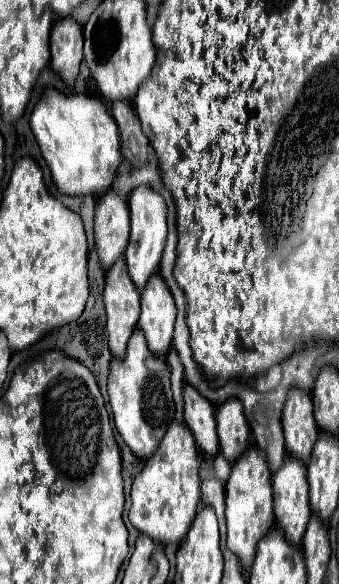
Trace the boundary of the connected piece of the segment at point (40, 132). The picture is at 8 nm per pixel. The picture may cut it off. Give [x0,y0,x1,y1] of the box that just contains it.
[31,88,123,196]

